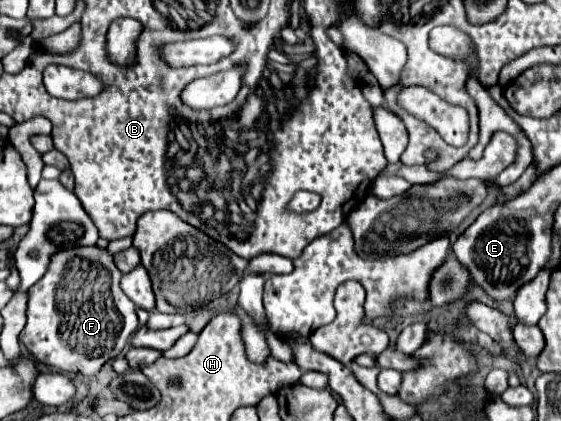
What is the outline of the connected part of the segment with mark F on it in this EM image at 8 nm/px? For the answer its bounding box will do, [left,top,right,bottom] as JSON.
[19,246,137,376]

